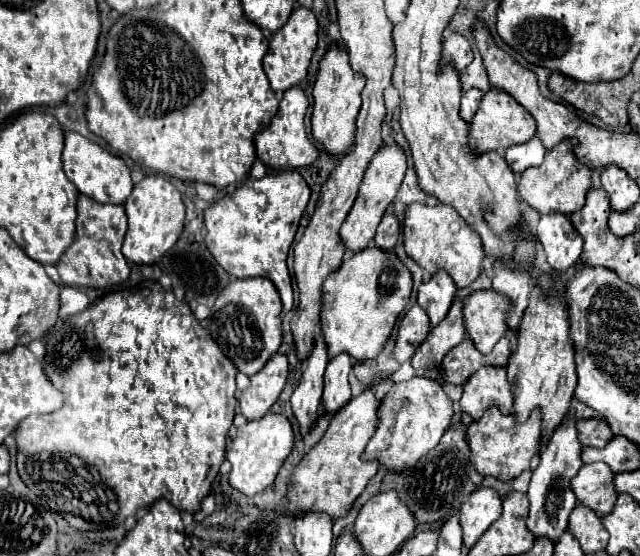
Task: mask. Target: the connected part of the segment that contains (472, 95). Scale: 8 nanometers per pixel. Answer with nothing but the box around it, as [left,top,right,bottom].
[461,88,483,122]

